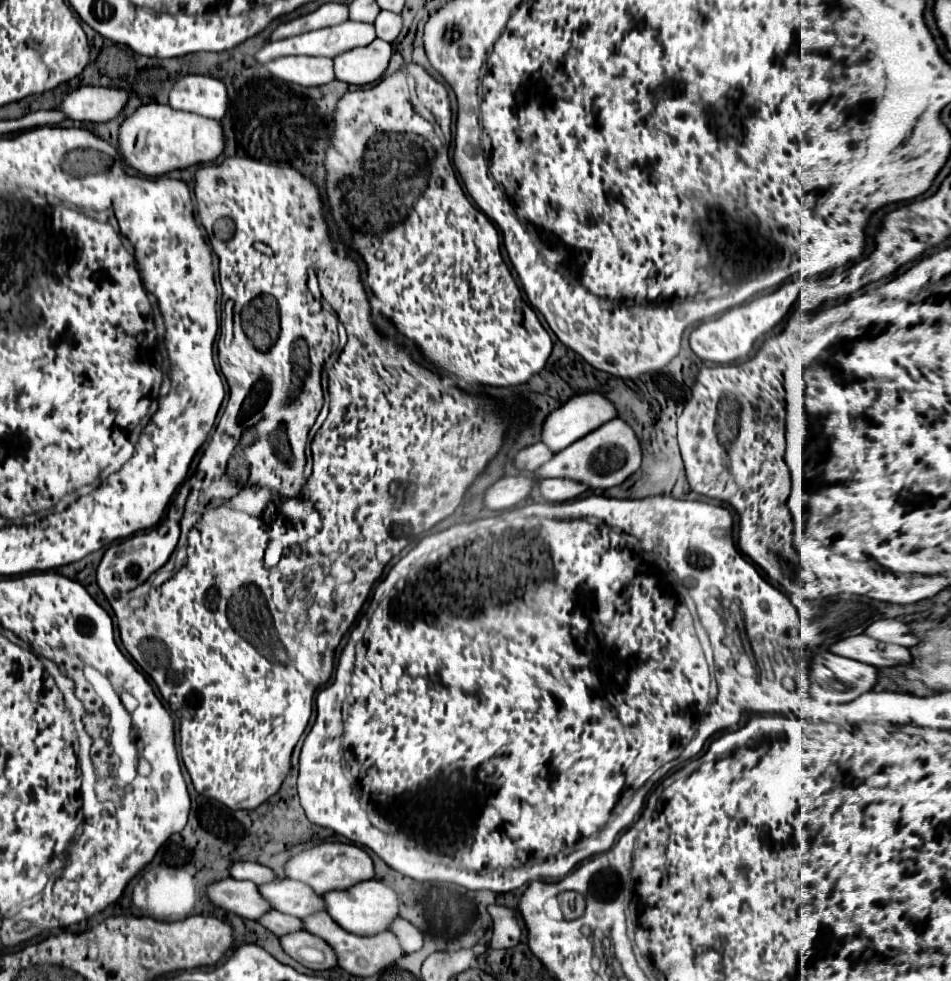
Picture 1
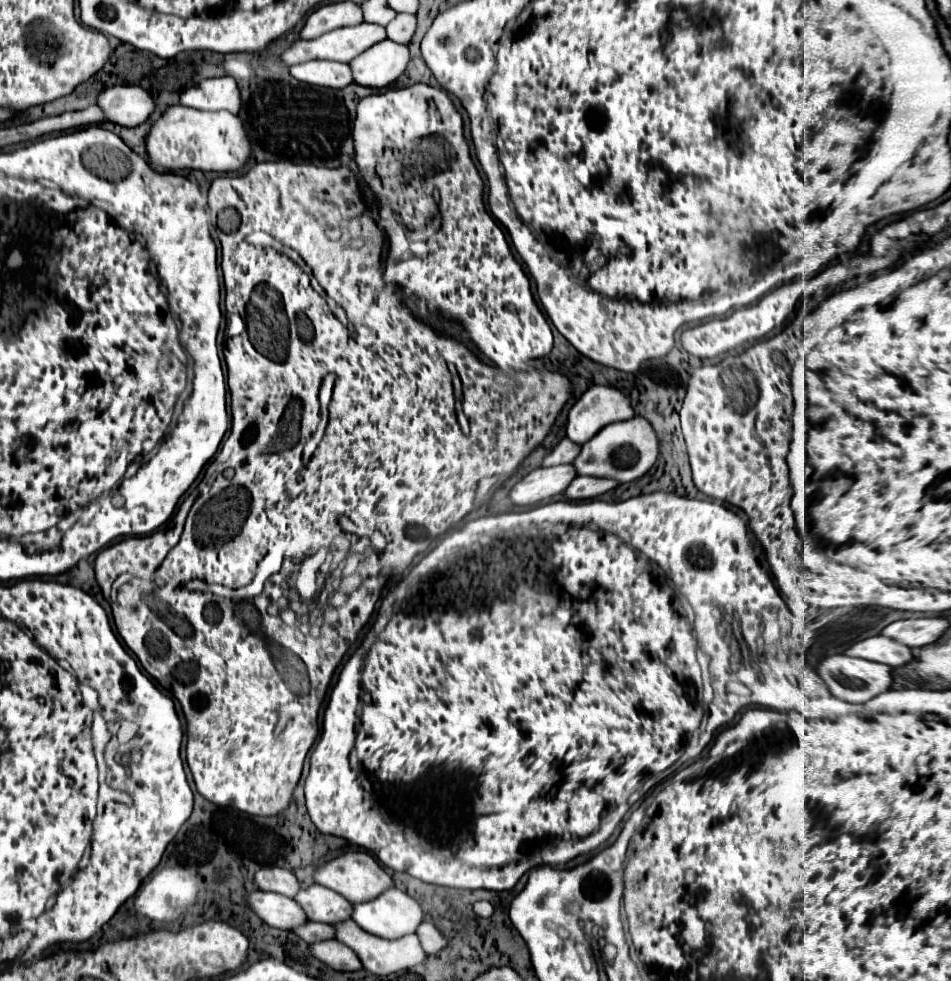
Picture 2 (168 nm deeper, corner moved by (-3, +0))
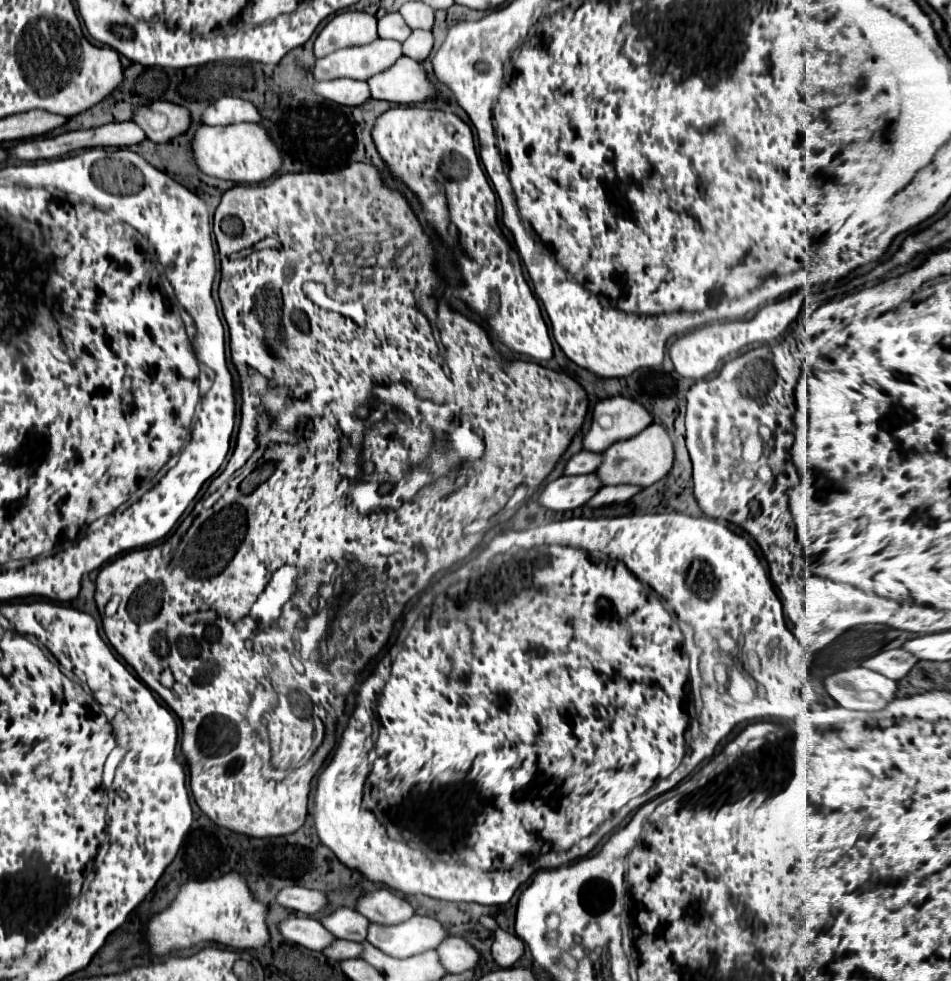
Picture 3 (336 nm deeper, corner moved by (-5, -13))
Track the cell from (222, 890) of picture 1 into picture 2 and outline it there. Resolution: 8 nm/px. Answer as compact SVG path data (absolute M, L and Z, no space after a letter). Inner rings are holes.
M256 890L248 896L248 904L272 928L294 930L308 922L308 916L302 910L302 906L296 904L296 900L282 894Z

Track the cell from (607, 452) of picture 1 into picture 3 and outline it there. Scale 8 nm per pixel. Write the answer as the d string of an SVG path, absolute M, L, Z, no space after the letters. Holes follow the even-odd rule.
M648 425L638 435L616 441L602 453L602 463L594 471L596 477L602 481L602 485L638 485L638 487L650 487L656 481L660 481L672 467L674 461L674 449L672 441L662 425Z

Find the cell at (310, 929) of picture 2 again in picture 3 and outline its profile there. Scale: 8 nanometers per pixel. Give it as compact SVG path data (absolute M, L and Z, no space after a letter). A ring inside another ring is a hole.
M336 939L336 945L332 945L332 947L328 945L322 953L324 953L328 959L334 959L334 961L342 961L342 959L360 957L360 943Z

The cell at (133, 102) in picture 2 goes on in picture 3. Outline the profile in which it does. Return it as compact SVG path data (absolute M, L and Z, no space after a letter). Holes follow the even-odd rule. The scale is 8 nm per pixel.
M156 101L152 105L136 107L132 113L132 121L142 127L142 131L148 135L150 141L166 143L168 139L188 129L190 115L180 105L168 101Z

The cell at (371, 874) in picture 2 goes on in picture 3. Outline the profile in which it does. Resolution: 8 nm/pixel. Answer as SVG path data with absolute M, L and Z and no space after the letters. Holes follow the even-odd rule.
M384 887L362 893L356 899L354 909L358 913L362 913L368 921L376 921L382 925L400 923L400 921L406 921L406 917L414 915L414 909L410 907L410 903L404 897L400 897L398 893L384 889Z

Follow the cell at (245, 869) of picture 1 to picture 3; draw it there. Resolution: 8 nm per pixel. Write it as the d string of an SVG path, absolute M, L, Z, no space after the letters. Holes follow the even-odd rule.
M292 885L292 887L284 887L284 889L278 891L276 903L282 905L284 909L292 911L292 913L314 915L314 913L318 913L318 911L324 909L326 895L320 893L320 891L304 889L300 885Z

